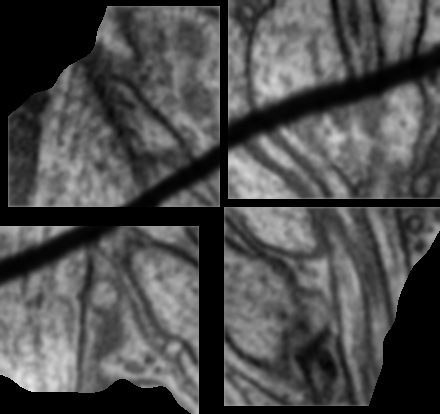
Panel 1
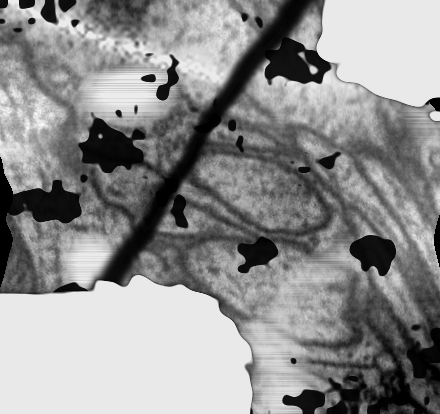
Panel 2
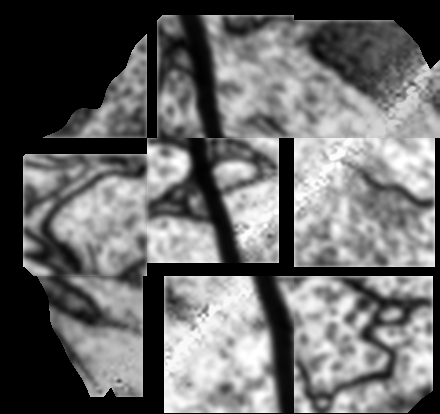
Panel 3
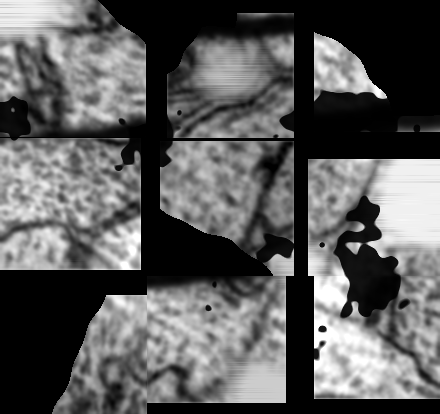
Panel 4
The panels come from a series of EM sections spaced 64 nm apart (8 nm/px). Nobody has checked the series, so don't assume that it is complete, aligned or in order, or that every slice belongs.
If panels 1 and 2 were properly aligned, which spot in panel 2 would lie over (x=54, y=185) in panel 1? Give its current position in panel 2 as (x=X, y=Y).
(x=56, y=267)

